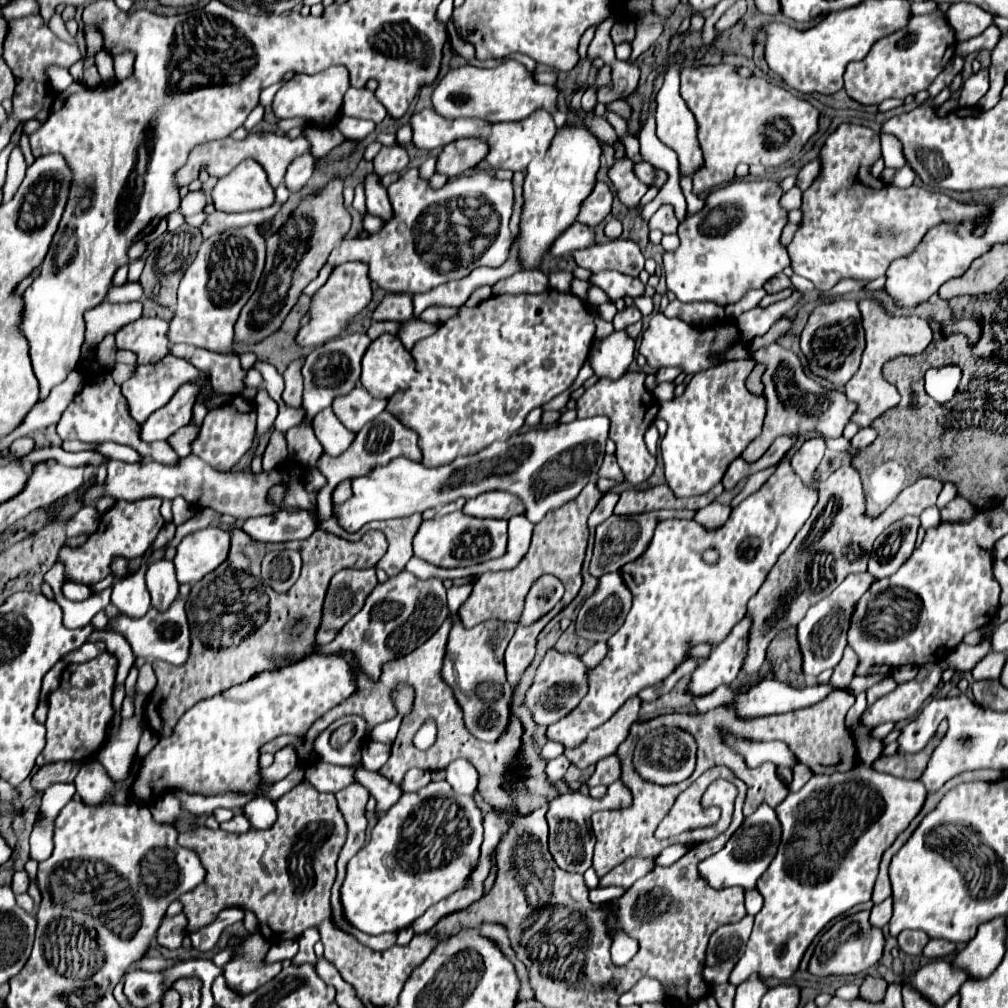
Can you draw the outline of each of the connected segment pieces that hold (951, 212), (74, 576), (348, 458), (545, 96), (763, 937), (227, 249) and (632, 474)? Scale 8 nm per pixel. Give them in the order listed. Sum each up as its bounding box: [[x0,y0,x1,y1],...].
[[788,123,990,291],[58,497,164,585],[317,411,422,522],[432,61,558,123],[730,765,926,985],[168,225,266,355],[576,371,660,485]]

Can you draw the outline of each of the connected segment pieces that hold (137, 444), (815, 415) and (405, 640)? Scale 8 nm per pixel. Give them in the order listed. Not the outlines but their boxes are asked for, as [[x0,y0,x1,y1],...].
[[58,373,178,465],[742,343,854,461],[318,571,448,681]]

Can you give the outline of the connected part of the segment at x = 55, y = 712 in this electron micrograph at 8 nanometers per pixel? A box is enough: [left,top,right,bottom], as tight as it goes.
[36,653,118,765]

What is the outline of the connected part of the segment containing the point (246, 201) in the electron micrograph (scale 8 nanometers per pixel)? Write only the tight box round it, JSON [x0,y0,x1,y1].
[212,159,274,213]

